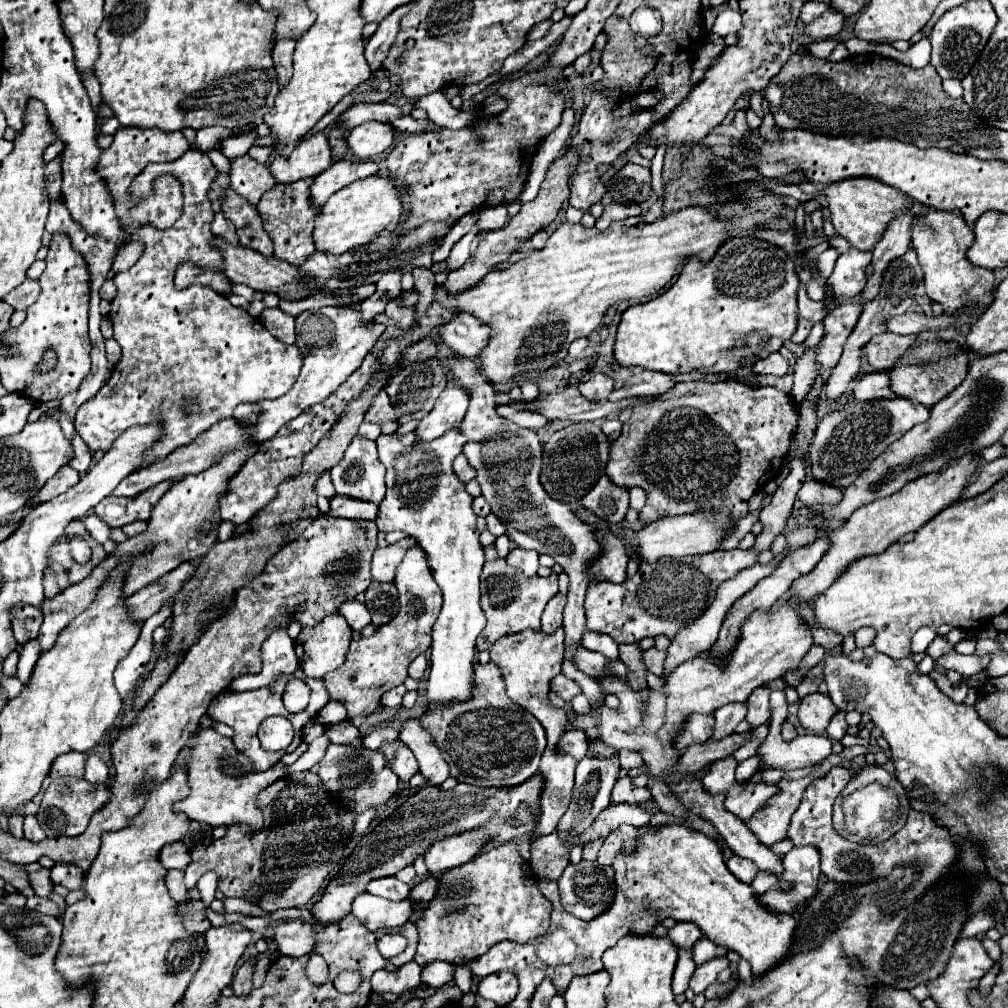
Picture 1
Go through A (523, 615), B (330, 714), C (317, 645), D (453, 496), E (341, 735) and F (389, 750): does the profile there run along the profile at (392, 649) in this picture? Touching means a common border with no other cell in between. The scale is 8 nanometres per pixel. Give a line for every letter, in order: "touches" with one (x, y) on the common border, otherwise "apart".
A: apart
B: touches (343, 706)
C: touches (341, 663)
D: touches (439, 588)
E: touches (353, 723)
F: apart

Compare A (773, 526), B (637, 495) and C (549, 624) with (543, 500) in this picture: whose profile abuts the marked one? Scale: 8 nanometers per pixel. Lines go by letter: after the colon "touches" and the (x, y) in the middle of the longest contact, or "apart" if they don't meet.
A: touches (583, 605)
B: apart
C: touches (563, 610)

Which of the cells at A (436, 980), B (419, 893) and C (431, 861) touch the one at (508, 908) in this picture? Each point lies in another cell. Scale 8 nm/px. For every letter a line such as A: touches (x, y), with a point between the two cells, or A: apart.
A: touches (440, 960)
B: touches (436, 888)
C: touches (463, 863)

